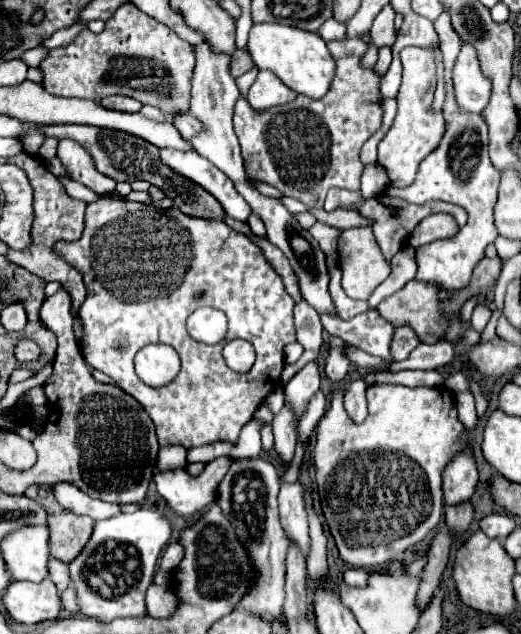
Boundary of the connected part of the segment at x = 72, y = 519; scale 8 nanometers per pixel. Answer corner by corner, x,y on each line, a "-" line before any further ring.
40,488
37,498
33,500
39,500
47,511
47,527
51,534
49,536
51,556
61,562
73,560
89,540
93,530
93,520
89,516
77,516
61,508
47,488

